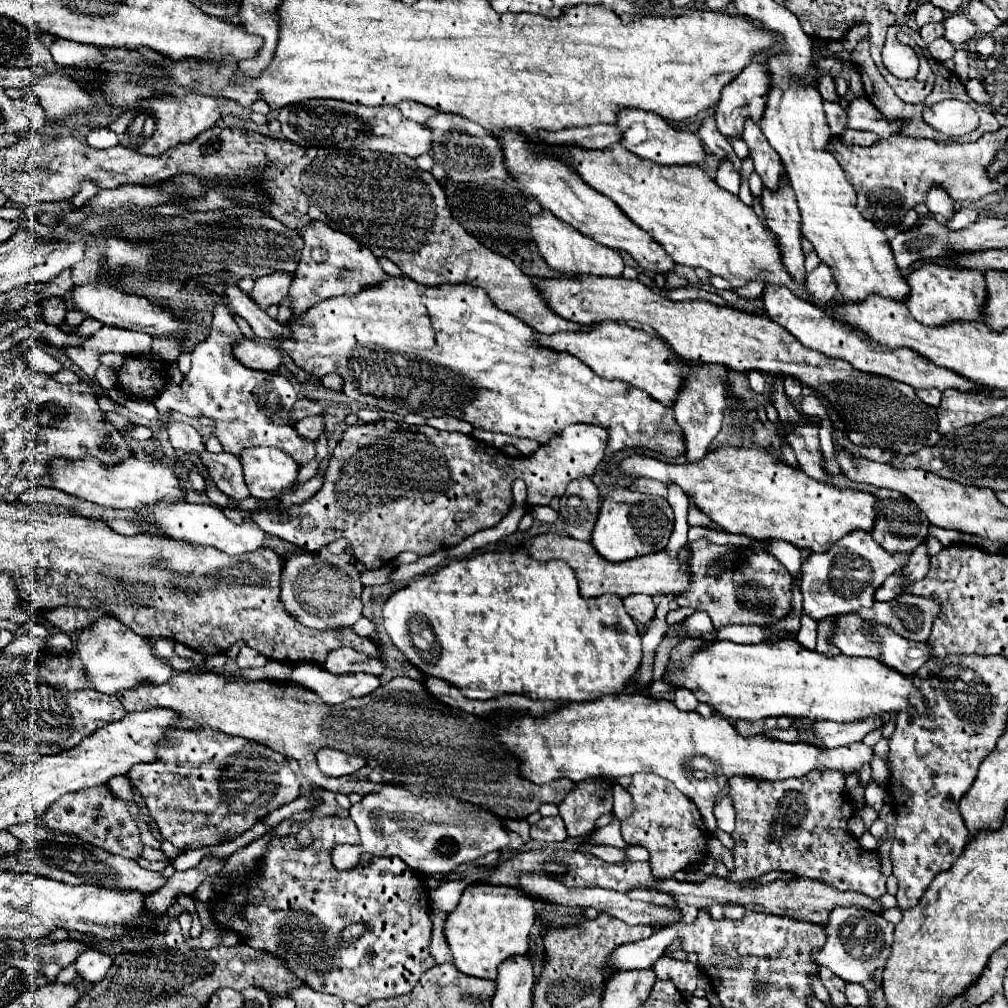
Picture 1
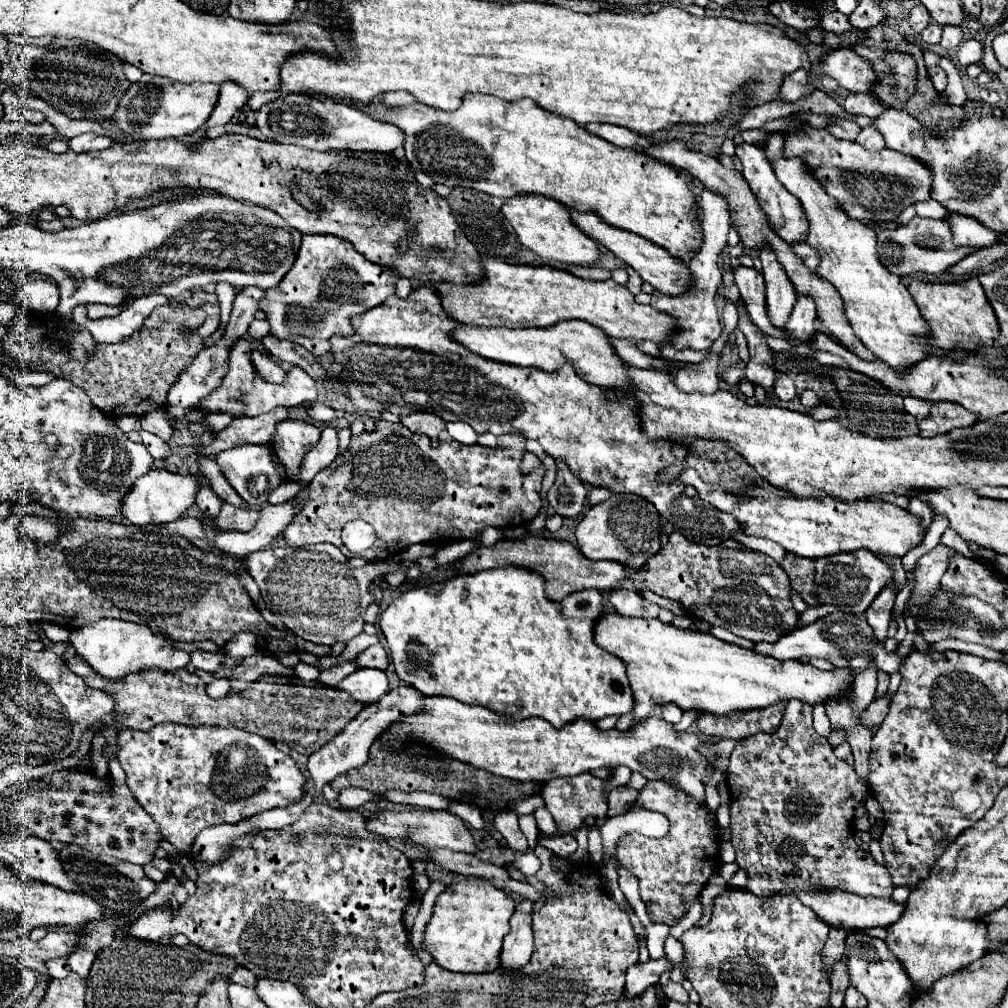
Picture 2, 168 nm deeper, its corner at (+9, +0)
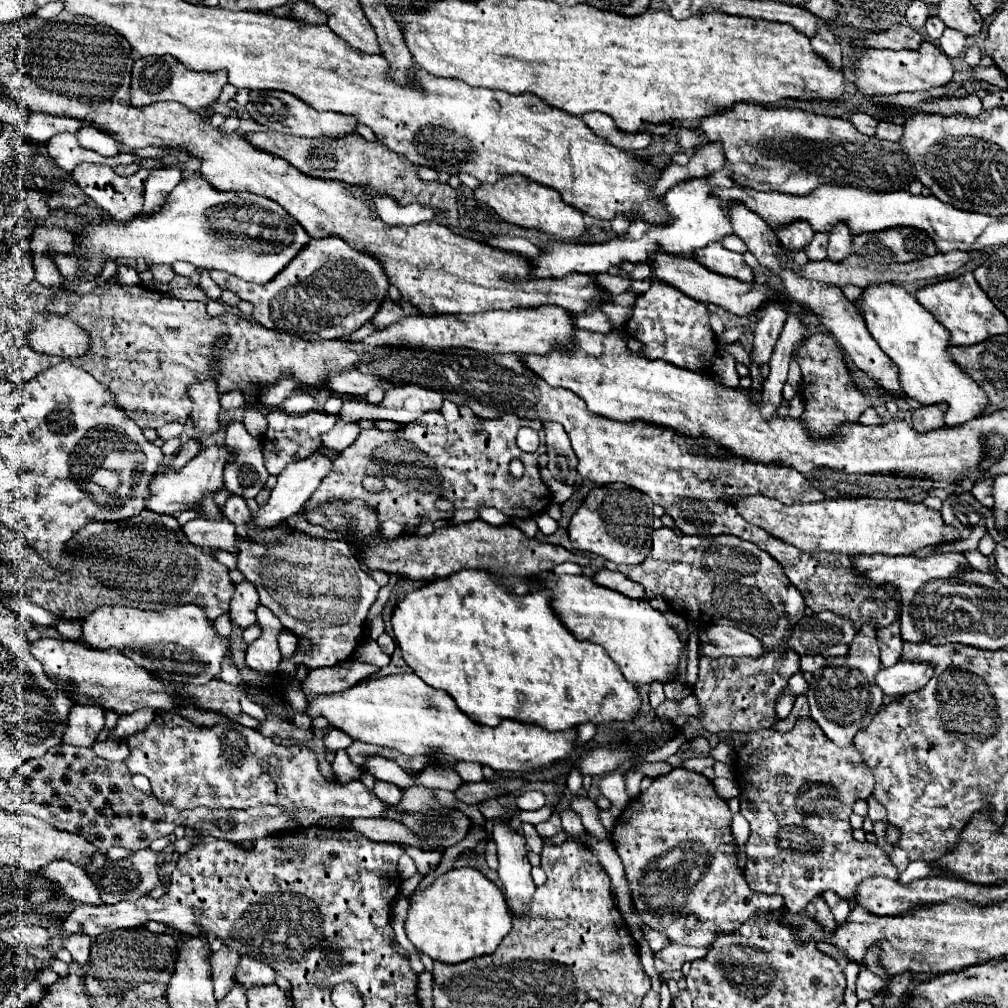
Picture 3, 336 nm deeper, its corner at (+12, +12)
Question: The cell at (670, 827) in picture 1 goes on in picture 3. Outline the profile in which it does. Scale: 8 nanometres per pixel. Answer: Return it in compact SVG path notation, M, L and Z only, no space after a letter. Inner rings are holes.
M674 768L658 776L644 794L628 804L610 840L614 840L614 848L624 862L626 878L634 890L634 904L642 912L644 926L664 932L672 942L706 948L712 944L716 932L734 932L744 920L784 906L782 896L758 894L746 884L744 874L736 868L738 846L732 838L730 822L732 814L728 804L718 798L712 782L684 768ZM672 854L676 858L674 862L668 860ZM672 866L674 872L684 874L686 884L682 882L680 896L672 888ZM684 894L688 894L686 900ZM686 906L688 914L694 912L699 920L698 928L690 934L686 933L682 914L668 914L668 910Z

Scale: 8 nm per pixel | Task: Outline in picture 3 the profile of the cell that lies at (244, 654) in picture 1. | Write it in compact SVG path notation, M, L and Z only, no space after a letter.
M242 582L242 584L236 584L236 594L232 598L228 614L240 630L246 630L248 626L256 624L256 606L258 604L260 600L258 600L258 592L254 584Z

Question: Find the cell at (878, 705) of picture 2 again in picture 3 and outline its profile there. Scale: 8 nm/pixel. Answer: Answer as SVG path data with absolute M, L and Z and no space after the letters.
M896 662L876 674L876 686L884 696L902 696L920 690L932 676L932 666L926 662Z

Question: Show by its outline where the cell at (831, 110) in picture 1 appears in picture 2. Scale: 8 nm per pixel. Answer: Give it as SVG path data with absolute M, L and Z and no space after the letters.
M837 120L835 124L827 126L827 130L837 136L837 138L843 138L843 140L855 140L857 134L859 134L859 124L857 122L851 122L851 120Z

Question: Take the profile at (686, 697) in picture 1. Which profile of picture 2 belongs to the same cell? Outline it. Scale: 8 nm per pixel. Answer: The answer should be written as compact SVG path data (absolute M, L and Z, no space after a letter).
M663 704L661 706L661 718L663 720L667 720L671 724L677 724L681 720L681 716L683 716L683 710L679 706L675 706L675 704Z

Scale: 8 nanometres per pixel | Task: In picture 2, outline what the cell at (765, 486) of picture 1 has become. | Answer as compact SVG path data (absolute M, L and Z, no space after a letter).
M683 470L681 480L685 484L691 484L699 492L701 500L713 504L721 512L733 514L741 522L741 528L747 536L769 538L769 540L781 544L787 552L793 552L793 554L805 556L805 558L823 558L823 556L833 556L839 552L857 552L861 548L873 552L875 556L901 558L909 550L919 546L925 536L925 528L921 526L919 516L915 516L895 504L889 504L885 500L857 500L855 504L839 504L839 500L807 500L807 498L795 498L795 496L779 498L773 494L773 490L765 490L765 488L755 488L755 496L733 496L733 494L723 492L719 486L701 482L701 478L695 470Z

